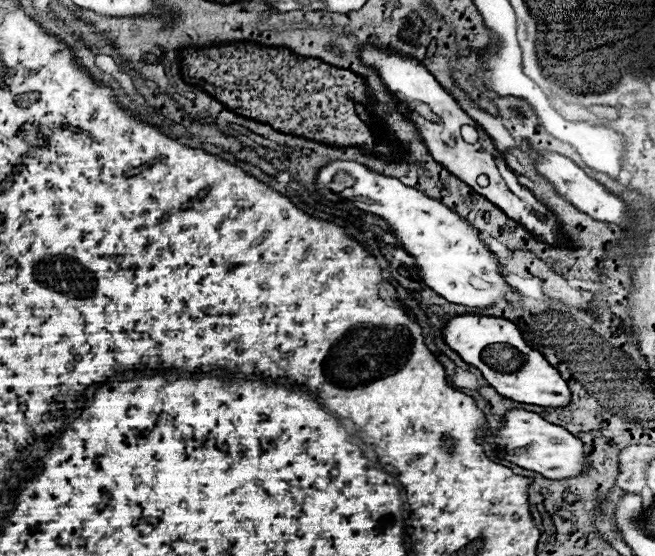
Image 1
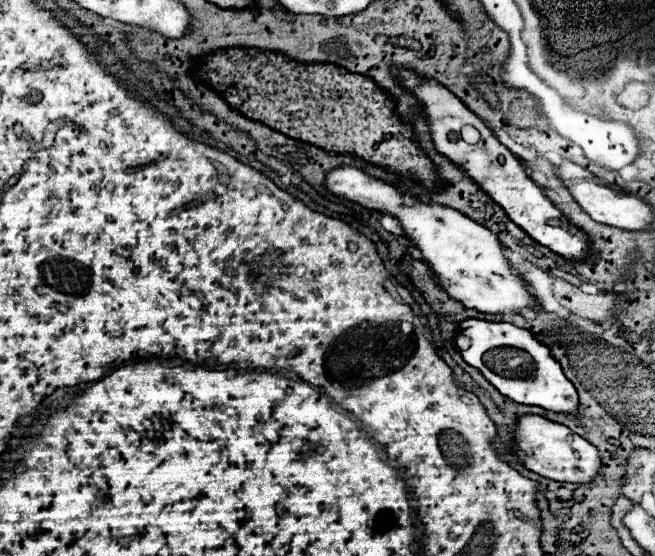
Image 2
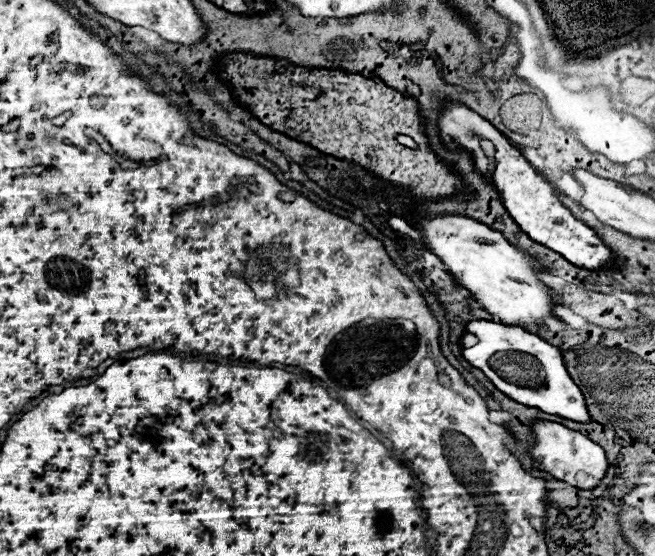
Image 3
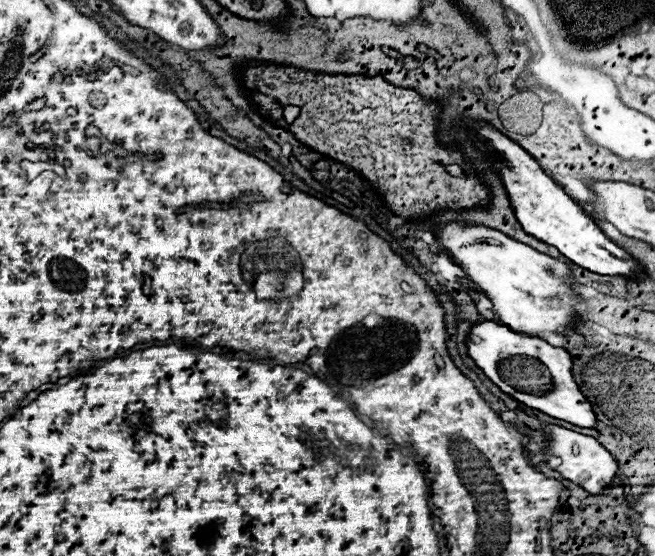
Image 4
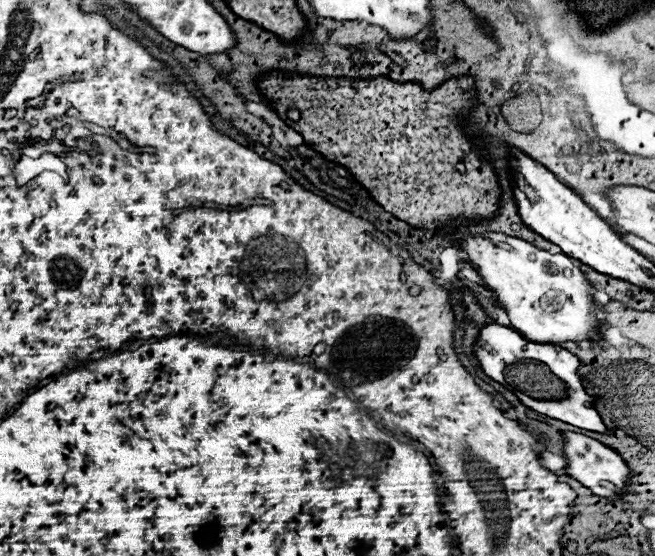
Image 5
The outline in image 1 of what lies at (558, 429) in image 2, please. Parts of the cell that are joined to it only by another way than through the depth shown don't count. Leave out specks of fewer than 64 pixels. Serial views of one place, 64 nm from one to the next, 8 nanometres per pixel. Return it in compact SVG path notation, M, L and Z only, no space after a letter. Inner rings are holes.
M510 410L506 414L506 424L498 432L486 434L486 440L494 440L504 450L504 458L514 462L520 468L534 470L550 480L564 480L564 478L576 478L584 474L590 464L588 456L590 452L584 450L582 440L572 436L566 428L546 422L534 412L528 410Z

